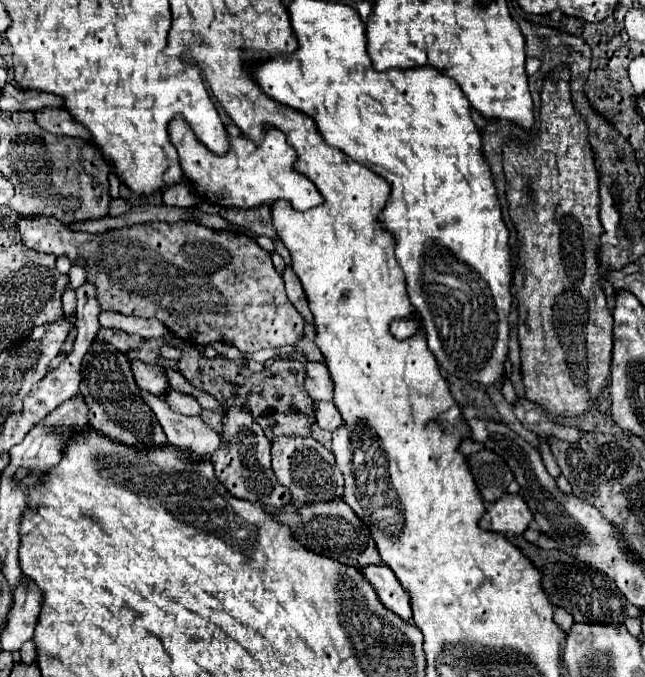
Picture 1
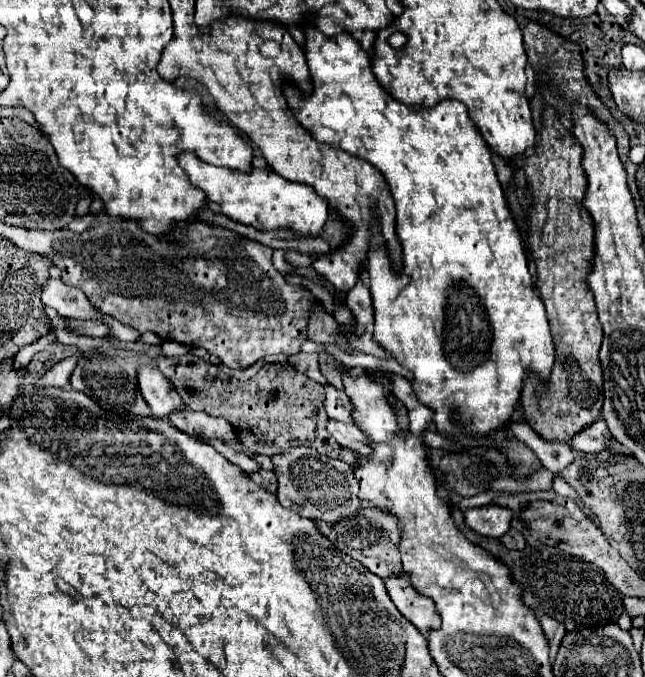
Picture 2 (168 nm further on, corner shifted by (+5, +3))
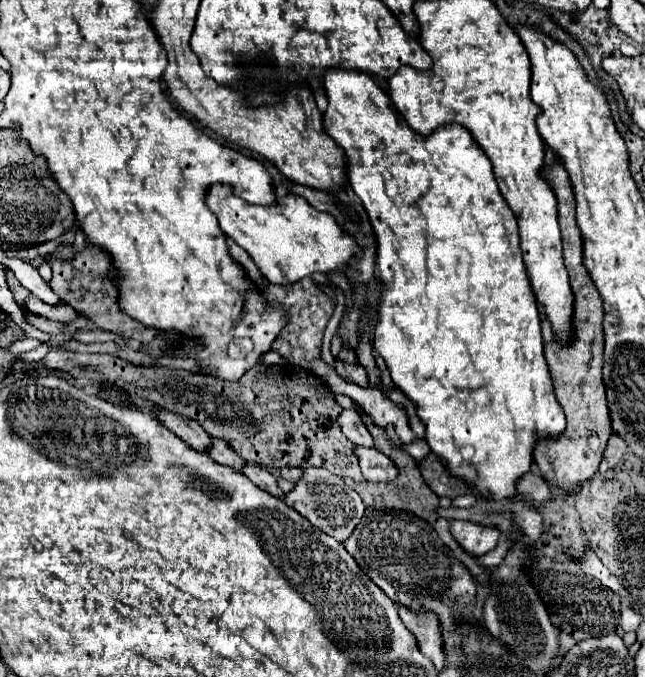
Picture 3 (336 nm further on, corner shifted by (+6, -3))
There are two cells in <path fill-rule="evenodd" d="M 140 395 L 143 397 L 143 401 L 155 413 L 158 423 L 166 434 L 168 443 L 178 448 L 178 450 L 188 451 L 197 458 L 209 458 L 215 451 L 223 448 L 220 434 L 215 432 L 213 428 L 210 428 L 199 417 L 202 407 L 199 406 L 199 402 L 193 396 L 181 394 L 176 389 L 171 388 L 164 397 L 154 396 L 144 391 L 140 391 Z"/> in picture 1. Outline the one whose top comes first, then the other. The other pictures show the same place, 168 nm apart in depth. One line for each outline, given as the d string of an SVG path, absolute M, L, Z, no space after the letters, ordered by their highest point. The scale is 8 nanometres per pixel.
M170 388L164 396L164 400L175 413L191 417L199 416L201 414L202 407L199 406L199 402L197 402L196 398L184 393L181 394L176 389Z
M140 391L166 434L168 443L178 450L188 451L197 458L209 458L223 448L219 433L210 428L199 416L183 416L173 412L164 397Z

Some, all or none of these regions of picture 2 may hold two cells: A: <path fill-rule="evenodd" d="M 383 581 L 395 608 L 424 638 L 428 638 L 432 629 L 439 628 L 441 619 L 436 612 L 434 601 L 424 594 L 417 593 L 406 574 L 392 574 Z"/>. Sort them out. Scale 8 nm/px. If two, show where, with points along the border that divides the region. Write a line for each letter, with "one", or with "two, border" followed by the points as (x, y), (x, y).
A: one

